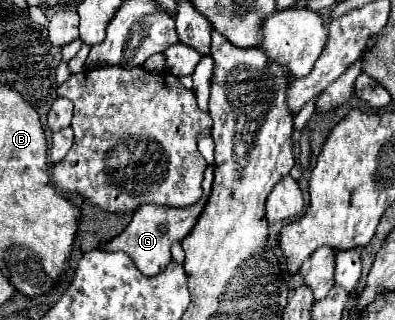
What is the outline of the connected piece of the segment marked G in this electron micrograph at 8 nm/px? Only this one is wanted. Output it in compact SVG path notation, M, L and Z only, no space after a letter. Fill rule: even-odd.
M207 168L205 172L205 180L203 180L203 196L199 202L195 202L193 206L187 206L187 210L171 210L169 206L141 206L135 214L133 214L133 220L131 224L121 232L117 234L115 238L111 238L107 244L101 246L101 250L107 250L107 252L125 252L131 256L131 260L135 262L135 266L145 274L145 276L155 276L159 274L169 262L171 262L171 244L175 242L181 242L195 226L199 214L203 212L205 208L205 202L209 200L209 194L211 194L211 182L213 182L213 170Z

